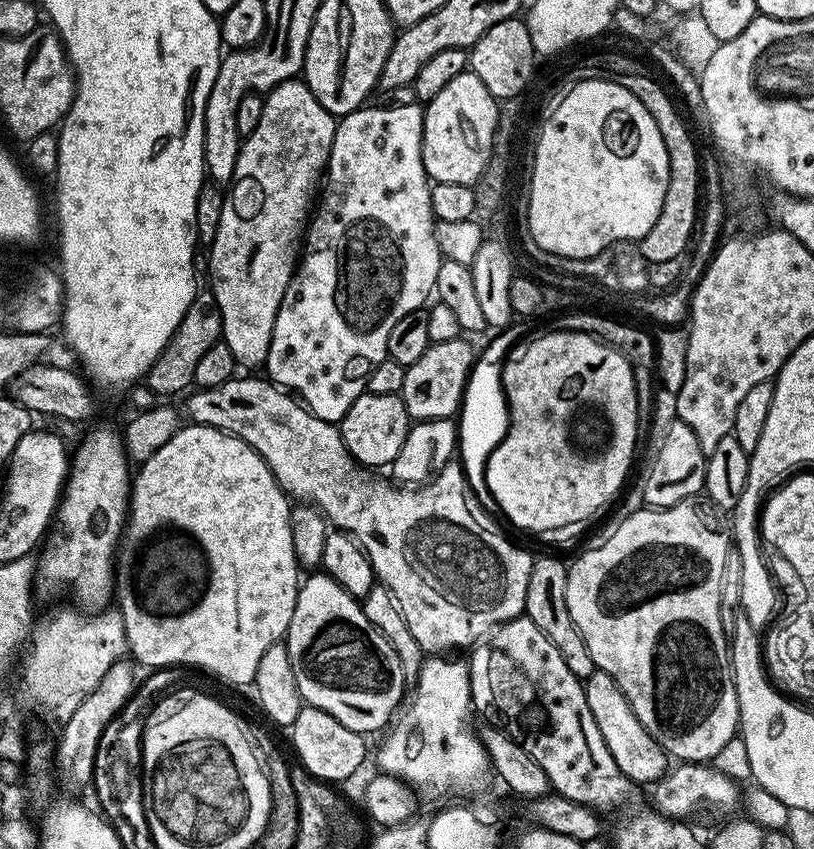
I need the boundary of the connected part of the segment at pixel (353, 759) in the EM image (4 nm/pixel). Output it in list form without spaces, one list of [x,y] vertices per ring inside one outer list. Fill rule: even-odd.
[[[301,707],[298,718],[290,726],[292,732],[292,744],[296,747],[296,756],[299,763],[309,774],[316,776],[325,782],[337,782],[336,780],[348,780],[364,764],[364,740],[359,732],[350,730],[338,722],[326,710]]]

